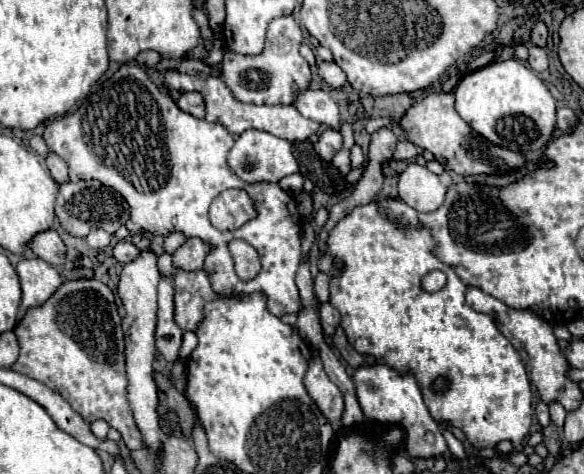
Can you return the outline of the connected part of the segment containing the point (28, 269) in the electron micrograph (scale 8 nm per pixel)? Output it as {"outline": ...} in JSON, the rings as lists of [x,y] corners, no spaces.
{"outline":[[[21,258],[17,264],[17,274],[23,288],[23,310],[43,304],[63,284],[59,270],[41,258]]]}

